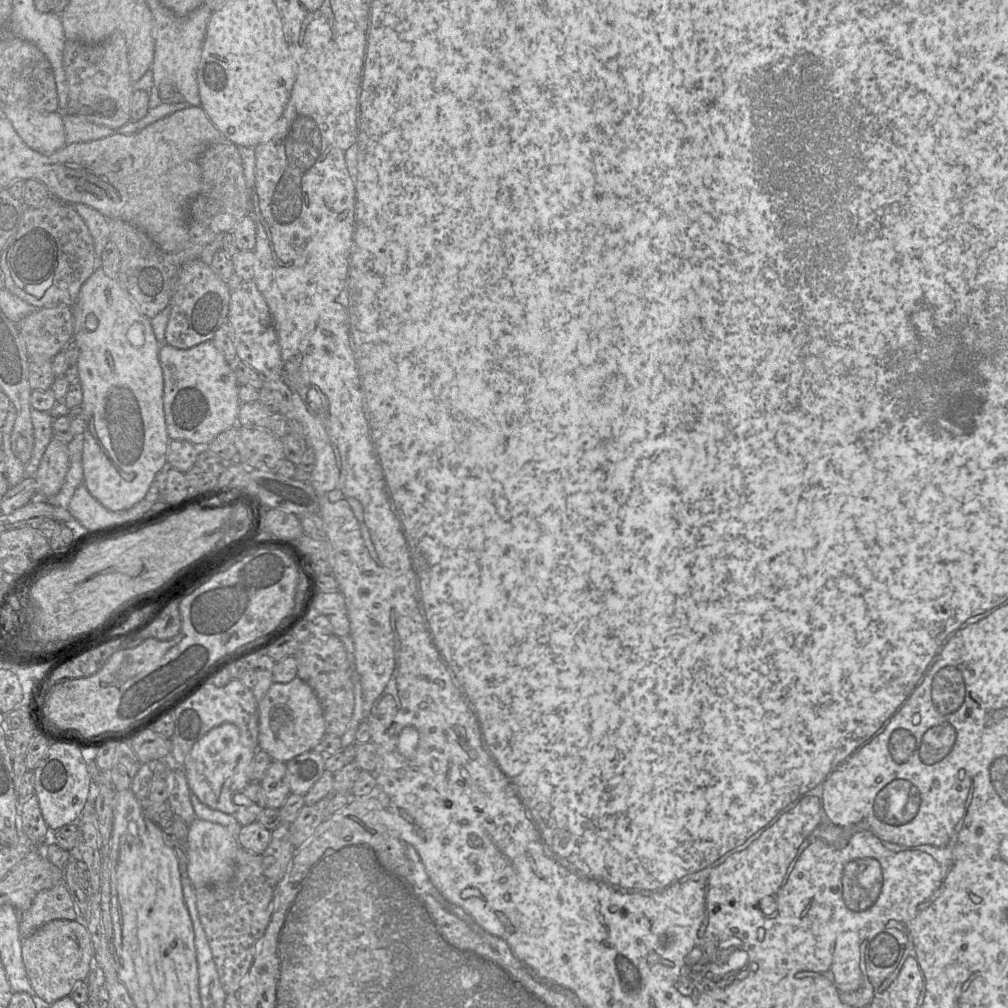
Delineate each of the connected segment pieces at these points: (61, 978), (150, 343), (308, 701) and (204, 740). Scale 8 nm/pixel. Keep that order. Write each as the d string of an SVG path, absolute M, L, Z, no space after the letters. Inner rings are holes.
M53 920L22 941L22 958L30 984L41 1005L49 1006L69 996L74 987L87 979L94 966L90 933L73 920Z
M99 264L83 284L72 312L73 339L80 350L76 365L83 395L81 407L86 414L83 485L106 509L113 512L128 510L145 498L156 474L167 464L170 438L163 408L160 344L152 329L151 319L141 314L136 301L121 282L107 276Z
M298 676L288 683L273 683L265 696L258 702L258 747L265 751L272 761L288 762L294 757L314 748L322 741L325 720L321 704L314 690Z
M223 723L212 728L192 746L185 758L184 772L191 792L210 808L233 815L238 810L233 797L250 783L249 765L256 751L242 744L234 724Z

